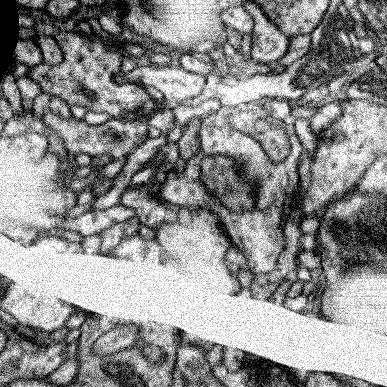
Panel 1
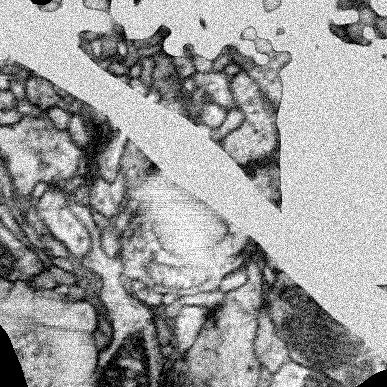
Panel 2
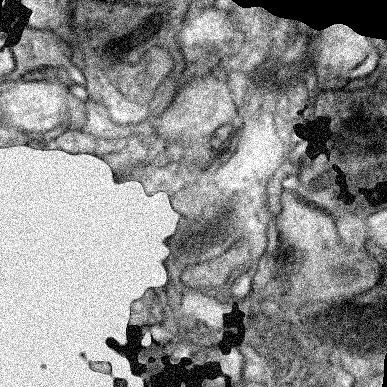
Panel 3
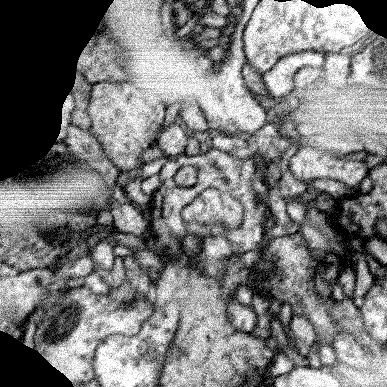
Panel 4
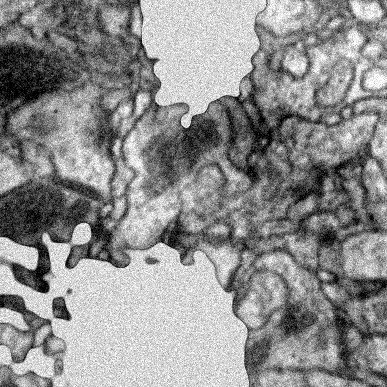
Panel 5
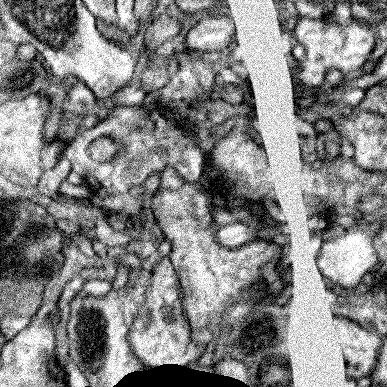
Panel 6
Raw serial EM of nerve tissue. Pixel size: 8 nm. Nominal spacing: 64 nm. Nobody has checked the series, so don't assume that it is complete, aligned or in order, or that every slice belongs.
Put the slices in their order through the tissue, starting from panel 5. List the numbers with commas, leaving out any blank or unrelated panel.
5, 3, 1, 2, 4, 6

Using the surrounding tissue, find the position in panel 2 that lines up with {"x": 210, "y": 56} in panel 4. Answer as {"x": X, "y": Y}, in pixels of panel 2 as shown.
{"x": 130, "y": 370}

